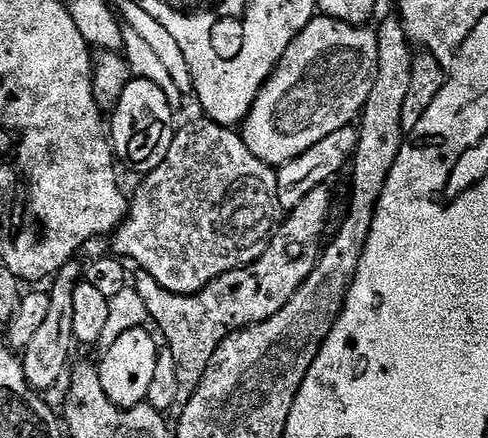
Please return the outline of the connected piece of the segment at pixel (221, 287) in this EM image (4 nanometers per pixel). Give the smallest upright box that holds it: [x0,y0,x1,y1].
[133,185,330,410]

